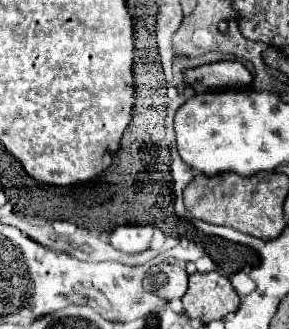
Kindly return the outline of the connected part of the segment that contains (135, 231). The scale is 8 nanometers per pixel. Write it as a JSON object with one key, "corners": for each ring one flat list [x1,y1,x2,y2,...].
{"corners":[[135,226,135,228,115,228,111,234,111,246,127,252,127,254,137,254,149,248,153,236,151,226]]}

